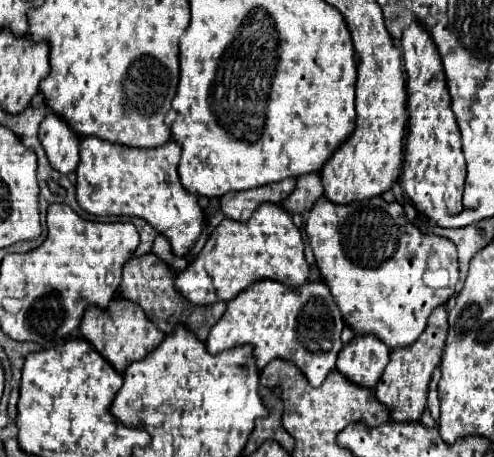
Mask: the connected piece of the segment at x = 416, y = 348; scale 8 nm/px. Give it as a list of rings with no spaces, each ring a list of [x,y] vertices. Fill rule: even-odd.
[[[446,307],[434,309],[434,313],[428,319],[428,327],[424,333],[408,347],[394,349],[390,353],[390,363],[384,369],[382,379],[378,381],[374,395],[376,399],[388,409],[390,421],[396,423],[414,423],[420,421],[424,409],[426,409],[426,393],[428,393],[428,381],[432,377],[432,369],[440,363],[444,343],[446,343],[446,333],[448,333],[448,321],[446,321]]]

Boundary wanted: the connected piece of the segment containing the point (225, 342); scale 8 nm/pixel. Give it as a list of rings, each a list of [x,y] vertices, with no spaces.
[[[258,281],[252,289],[246,289],[228,303],[224,317],[212,327],[206,339],[206,349],[208,353],[220,353],[238,345],[250,345],[260,371],[270,361],[284,359],[296,365],[310,385],[318,387],[336,367],[342,349],[342,329],[344,321],[340,311],[322,281],[306,283],[302,287],[288,287],[278,281]]]

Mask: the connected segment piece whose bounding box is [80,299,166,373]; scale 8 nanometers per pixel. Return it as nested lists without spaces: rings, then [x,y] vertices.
[[[114,299],[110,301],[108,309],[94,309],[90,307],[84,317],[82,317],[82,325],[80,325],[82,337],[118,371],[124,373],[126,367],[134,361],[144,359],[150,351],[154,351],[162,341],[164,341],[164,333],[144,315],[144,311],[140,307],[136,307],[136,303],[132,301],[124,301],[124,299]]]

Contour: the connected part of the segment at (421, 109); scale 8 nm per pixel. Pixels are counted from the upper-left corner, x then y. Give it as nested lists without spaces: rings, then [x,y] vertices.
[[[412,23],[408,29],[404,29],[400,45],[406,69],[406,107],[410,115],[400,185],[422,217],[436,225],[444,225],[444,217],[458,215],[464,209],[462,191],[466,179],[466,163],[462,155],[460,129],[450,109],[444,69],[440,65],[432,37],[428,37],[422,25]]]

